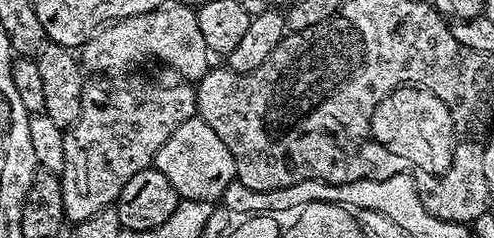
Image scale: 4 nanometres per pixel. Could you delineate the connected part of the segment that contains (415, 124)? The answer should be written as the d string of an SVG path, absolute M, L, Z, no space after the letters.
M404 80L395 82L387 94L379 94L379 102L367 110L367 138L375 142L375 146L386 148L392 156L404 158L411 165L411 170L420 170L430 176L445 175L455 162L456 151L459 151L459 138L451 134L455 130L455 114L451 113L447 102L441 100L441 96L430 85L422 86L417 80Z

